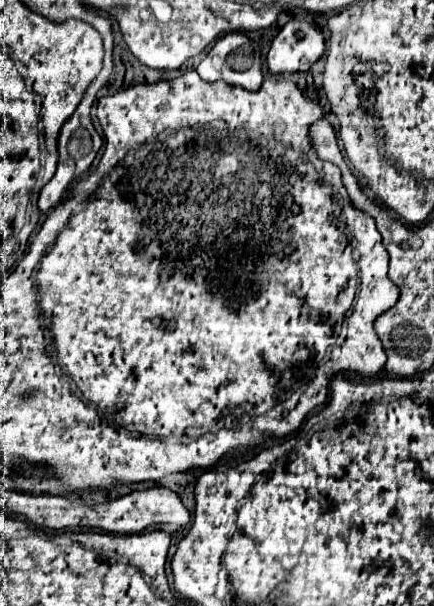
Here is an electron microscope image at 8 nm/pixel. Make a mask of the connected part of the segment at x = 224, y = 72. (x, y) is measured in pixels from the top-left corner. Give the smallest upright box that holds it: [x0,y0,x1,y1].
[196,32,262,90]

